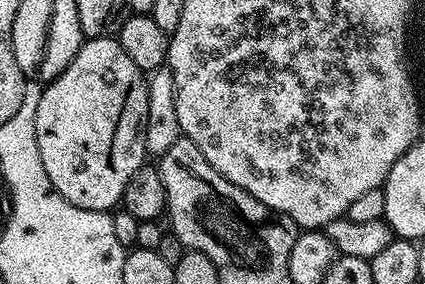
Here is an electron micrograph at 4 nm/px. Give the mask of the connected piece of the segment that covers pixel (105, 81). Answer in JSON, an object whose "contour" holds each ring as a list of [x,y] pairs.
{"contour":[[[114,36],[84,40],[69,67],[44,88],[35,122],[37,151],[41,151],[45,175],[49,175],[49,183],[56,191],[78,209],[114,210],[123,200],[125,183],[133,179],[133,171],[140,169],[148,156],[143,134],[143,124],[147,122],[145,74],[125,55]]]}

